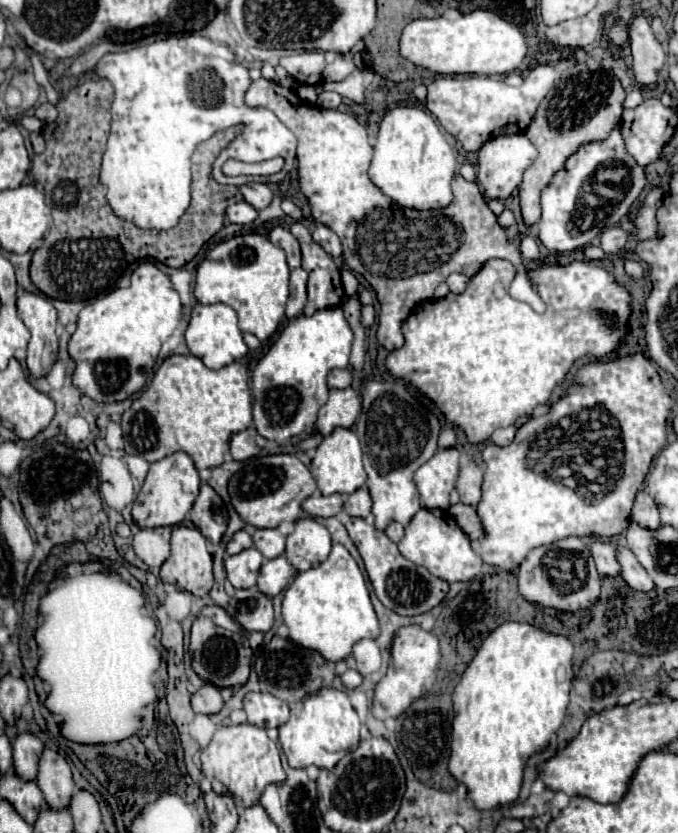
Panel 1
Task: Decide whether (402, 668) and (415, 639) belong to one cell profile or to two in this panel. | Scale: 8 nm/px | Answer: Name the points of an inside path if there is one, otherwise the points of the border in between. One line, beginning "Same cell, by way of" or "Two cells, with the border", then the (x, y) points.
Same cell, by way of (405, 652)

